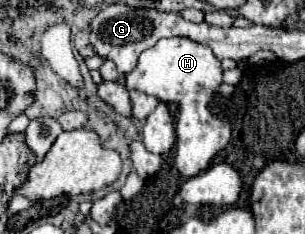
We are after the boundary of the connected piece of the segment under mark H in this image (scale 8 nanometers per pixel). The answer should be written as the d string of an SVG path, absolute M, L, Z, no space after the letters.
M163 38L155 46L147 48L133 72L125 74L125 86L129 90L139 90L151 94L167 104L177 104L179 115L176 122L175 166L185 176L197 176L207 170L213 156L221 152L231 140L231 126L225 122L213 124L211 100L223 82L221 62L213 58L213 52L199 42L189 42L189 38Z

